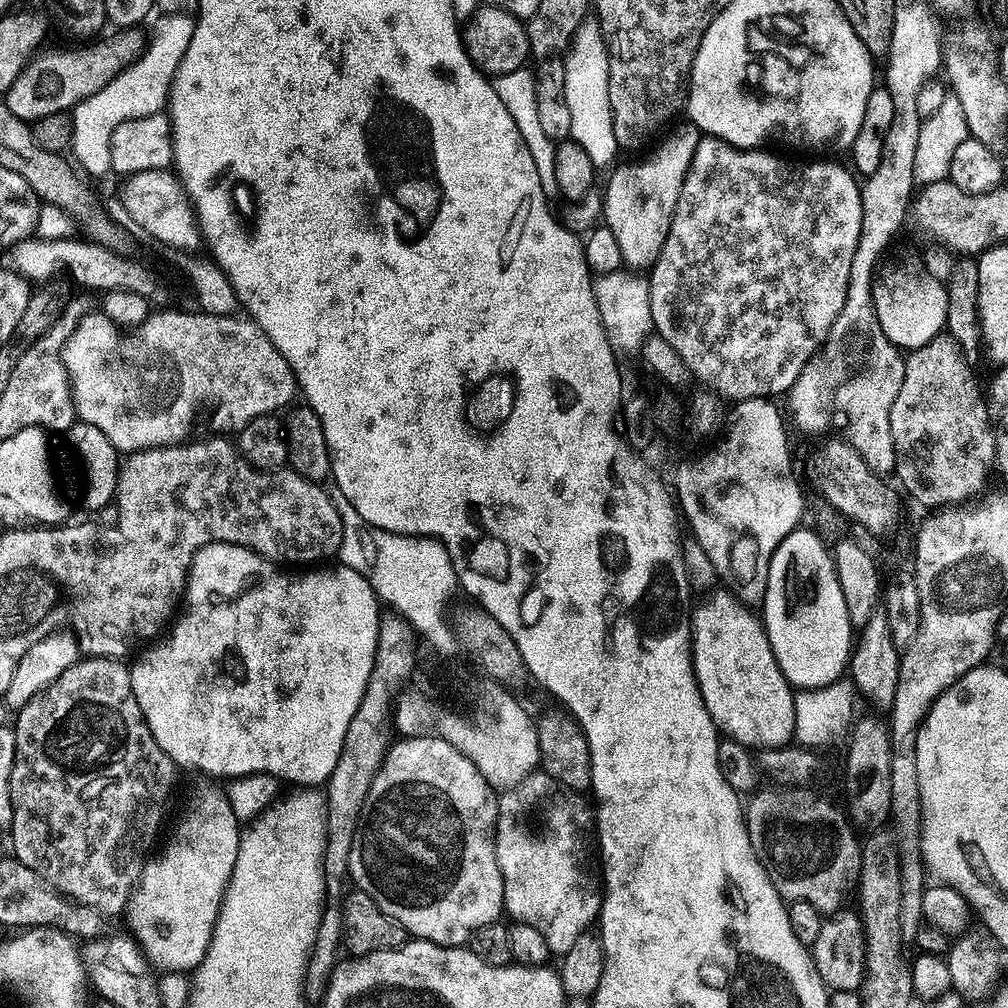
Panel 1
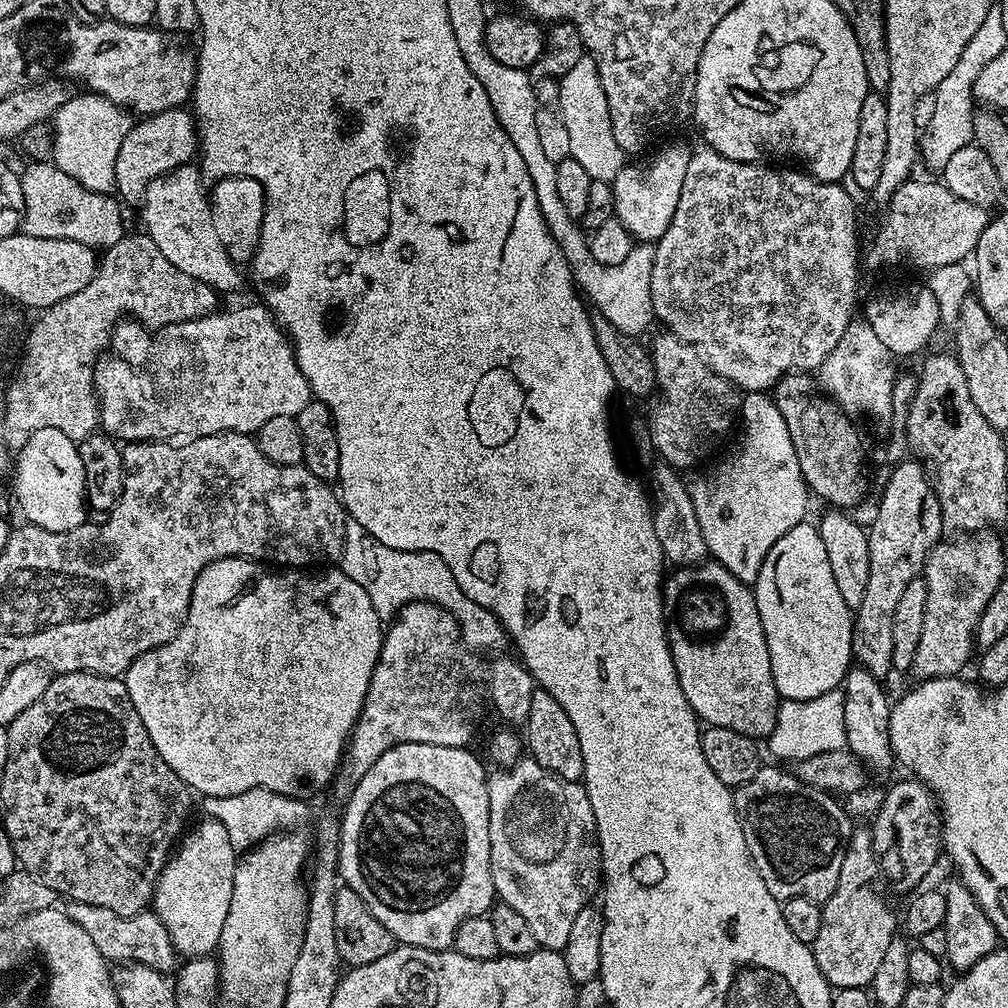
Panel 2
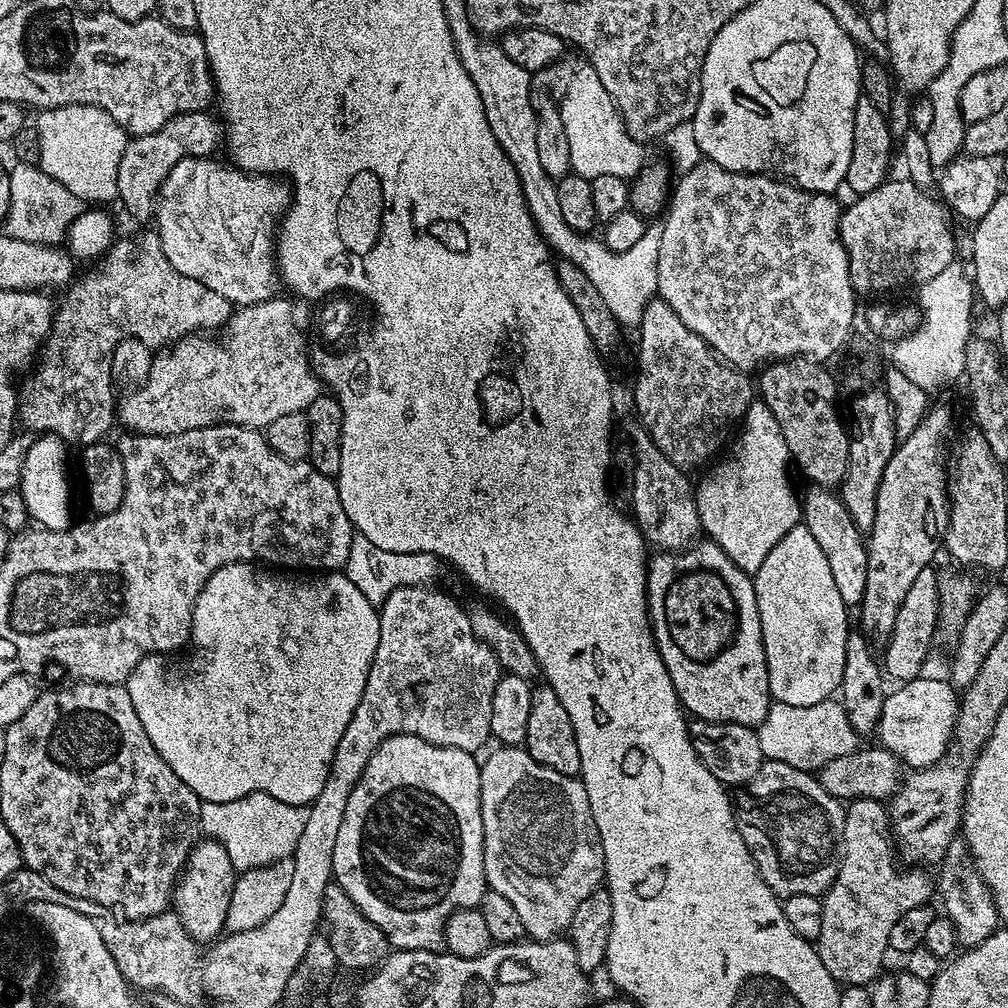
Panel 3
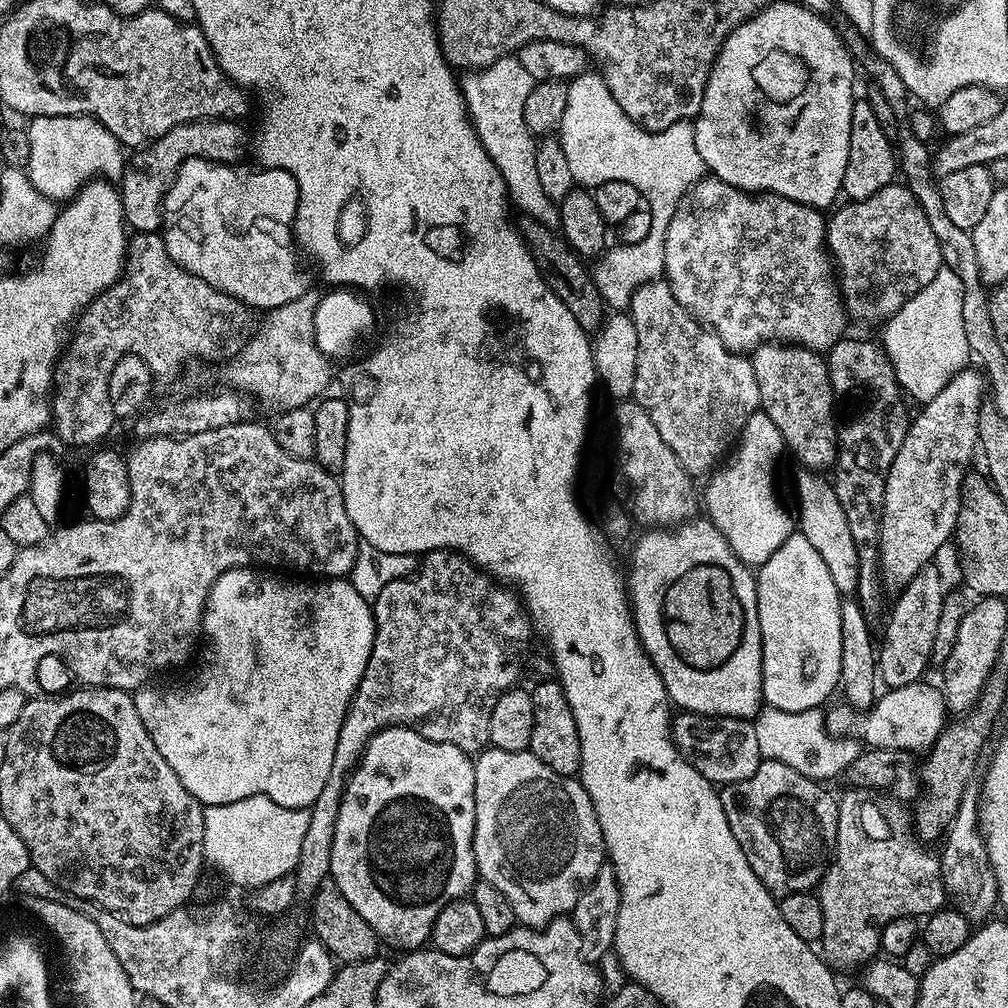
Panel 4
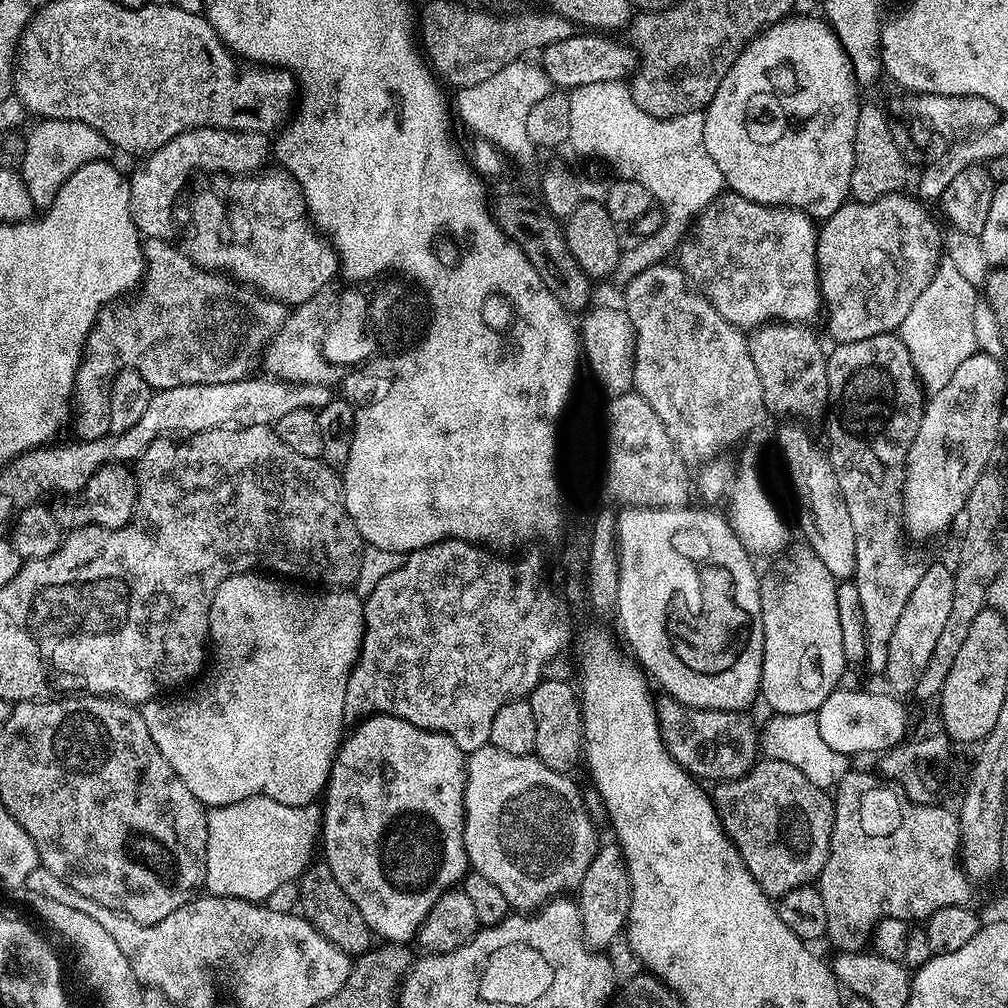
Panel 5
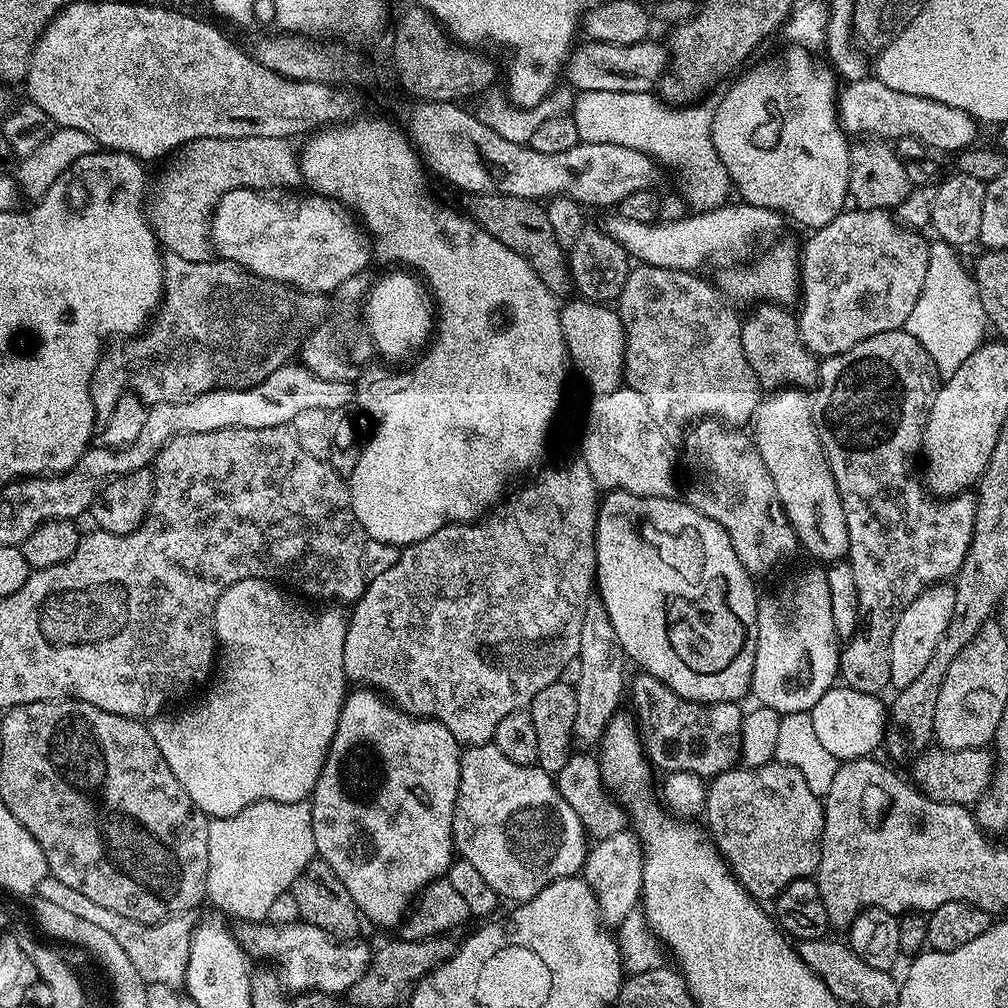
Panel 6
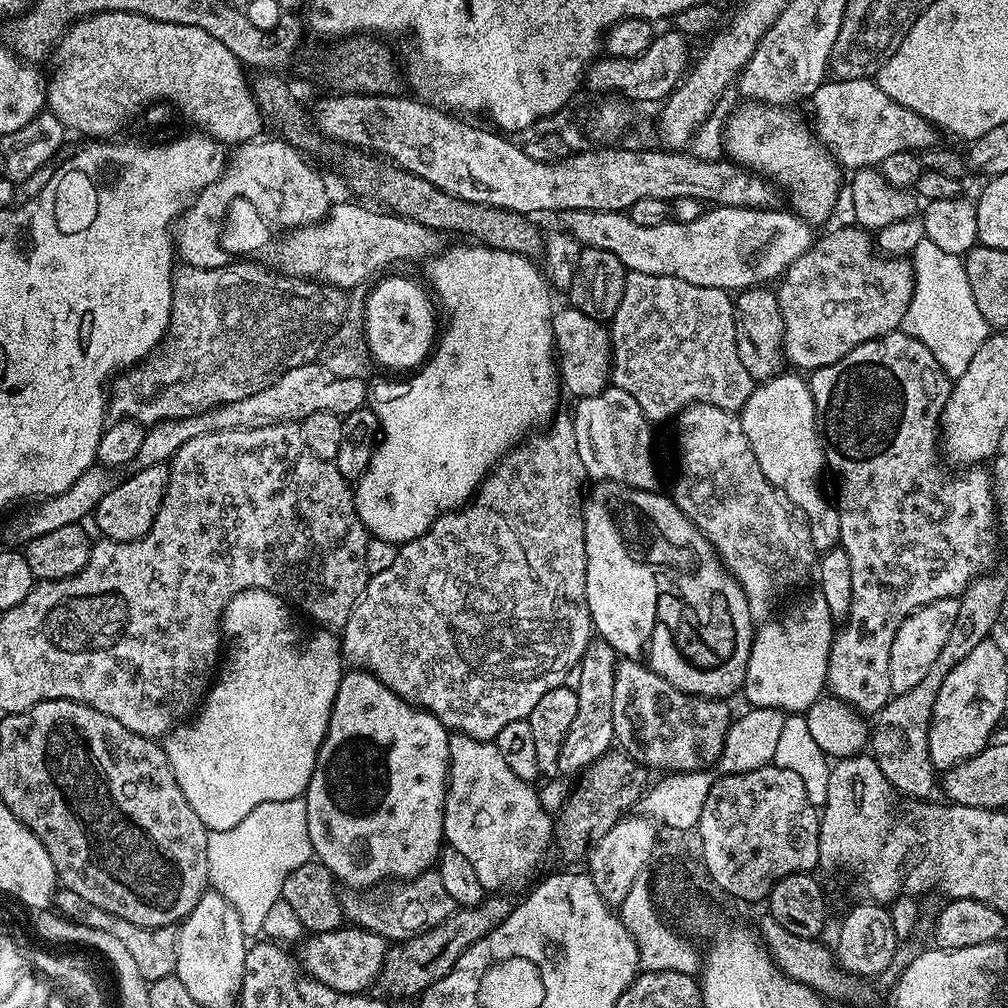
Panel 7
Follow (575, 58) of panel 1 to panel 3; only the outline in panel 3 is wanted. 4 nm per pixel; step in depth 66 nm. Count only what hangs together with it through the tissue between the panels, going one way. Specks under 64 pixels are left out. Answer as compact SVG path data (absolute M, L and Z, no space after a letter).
M584 62L577 67L558 107L562 114L562 126L566 126L566 138L570 141L570 162L575 175L592 181L602 174L614 174L628 180L645 167L645 145L630 138L620 111L614 106L610 94L606 94L606 86L602 86L602 78L598 78L591 64Z

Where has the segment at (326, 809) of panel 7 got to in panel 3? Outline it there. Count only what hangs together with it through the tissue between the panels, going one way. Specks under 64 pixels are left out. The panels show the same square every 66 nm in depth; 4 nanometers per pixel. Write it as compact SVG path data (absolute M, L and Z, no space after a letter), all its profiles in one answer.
M387 736L378 750L366 762L366 770L360 781L354 786L350 798L346 802L346 814L342 818L342 826L338 826L338 842L334 842L334 858L332 859L332 875L335 883L350 894L354 906L386 934L389 945L393 949L405 952L427 952L443 945L444 927L459 908L474 908L486 891L484 878L484 835L482 834L482 798L480 797L480 764L473 753L457 748L443 748L437 744L427 744L417 736Z

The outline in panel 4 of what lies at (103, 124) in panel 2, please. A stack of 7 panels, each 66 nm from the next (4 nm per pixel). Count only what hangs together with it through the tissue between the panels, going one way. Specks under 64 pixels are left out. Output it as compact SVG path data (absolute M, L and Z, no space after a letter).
M33 116L27 121L26 131L30 138L30 162L26 169L29 181L52 201L71 200L85 184L97 178L104 182L118 182L124 176L125 149L94 116Z

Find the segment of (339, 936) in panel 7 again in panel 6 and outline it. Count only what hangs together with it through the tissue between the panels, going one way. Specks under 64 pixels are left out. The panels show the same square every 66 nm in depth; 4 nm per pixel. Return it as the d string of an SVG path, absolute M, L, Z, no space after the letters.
M304 921L288 924L246 922L237 929L237 939L247 955L256 960L272 960L286 972L282 974L285 987L293 993L322 992L340 996L356 984L365 973L373 951L362 940L346 943L336 941L328 932Z

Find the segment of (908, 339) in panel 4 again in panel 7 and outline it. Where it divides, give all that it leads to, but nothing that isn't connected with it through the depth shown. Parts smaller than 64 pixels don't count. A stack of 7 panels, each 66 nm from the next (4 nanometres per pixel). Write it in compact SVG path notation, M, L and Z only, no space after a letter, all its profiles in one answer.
M924 239L914 246L910 253L910 263L912 265L912 297L910 304L904 314L902 331L908 336L912 336L926 350L930 350L932 364L940 367L939 371L949 378L955 378L966 374L966 366L974 359L974 354L978 354L978 346L987 340L990 335L990 325L986 318L982 318L982 310L978 310L978 302L974 302L974 293L970 291L970 282L966 278L963 259L954 254L946 254L946 250L938 250L934 242Z

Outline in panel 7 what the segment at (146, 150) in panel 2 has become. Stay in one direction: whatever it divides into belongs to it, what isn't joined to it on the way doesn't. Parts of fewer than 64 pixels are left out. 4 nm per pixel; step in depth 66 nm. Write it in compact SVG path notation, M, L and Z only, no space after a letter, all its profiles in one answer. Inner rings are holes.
M257 138L243 141L236 152L227 157L225 170L208 188L180 214L174 225L174 252L183 263L195 268L225 268L230 263L230 253L221 240L224 219L234 200L252 204L259 216L269 225L277 224L280 230L304 228L316 224L328 214L330 199L324 180L307 164L303 152L284 139ZM181 256L181 257L180 257Z

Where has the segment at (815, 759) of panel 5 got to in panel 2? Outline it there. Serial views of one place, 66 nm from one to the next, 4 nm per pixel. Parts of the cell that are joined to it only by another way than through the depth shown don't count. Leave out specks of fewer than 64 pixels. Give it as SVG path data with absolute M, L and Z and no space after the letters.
M837 690L818 694L809 700L781 699L776 709L776 725L766 737L768 748L780 760L805 760L814 754L826 754L826 750L838 750L847 745L846 718L844 717L844 693Z

